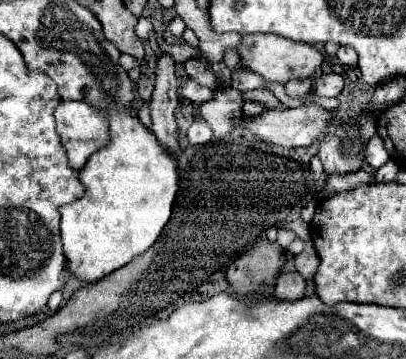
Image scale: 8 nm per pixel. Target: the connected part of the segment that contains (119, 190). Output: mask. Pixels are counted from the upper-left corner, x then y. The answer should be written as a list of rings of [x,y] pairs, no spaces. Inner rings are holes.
[[[110,107],[106,109],[110,121],[112,141],[90,155],[86,167],[80,171],[80,181],[86,185],[82,199],[60,207],[60,235],[66,255],[68,271],[86,283],[96,283],[110,275],[112,271],[128,265],[134,257],[142,255],[162,233],[164,225],[172,215],[172,205],[178,193],[178,173],[176,159],[166,153],[154,135],[126,109]]]

